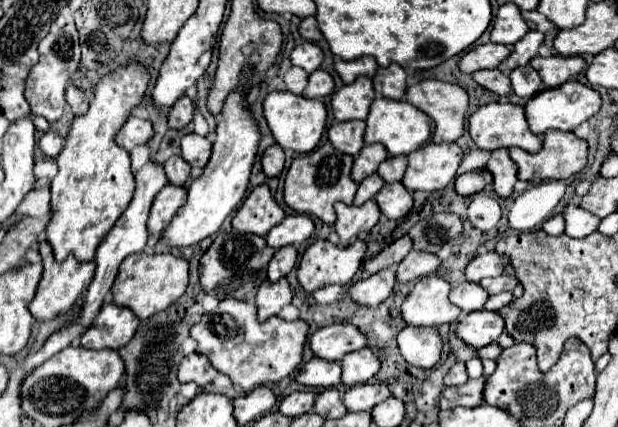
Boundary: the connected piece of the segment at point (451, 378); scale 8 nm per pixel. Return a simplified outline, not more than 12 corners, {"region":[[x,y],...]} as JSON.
{"region":[[456,362],[444,376],[446,386],[458,386],[468,380],[464,362]]}

